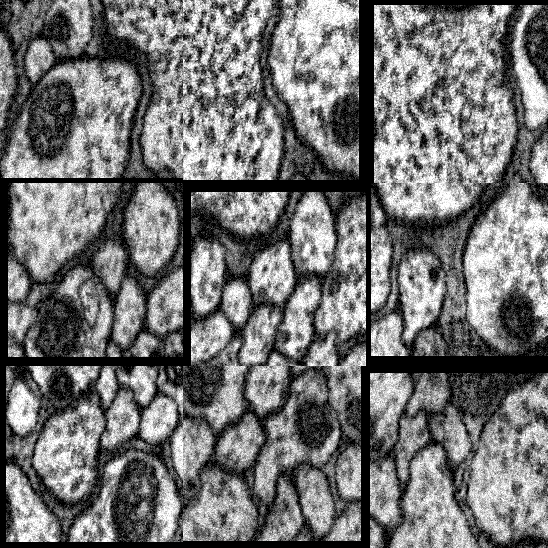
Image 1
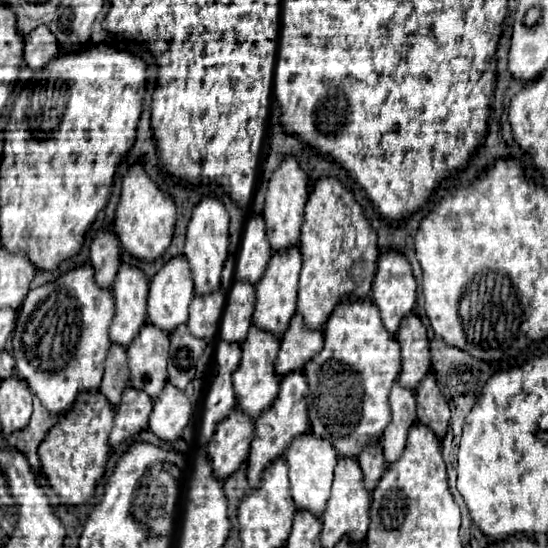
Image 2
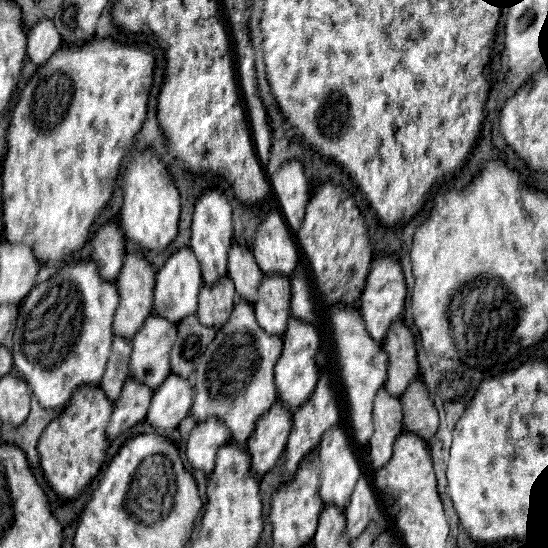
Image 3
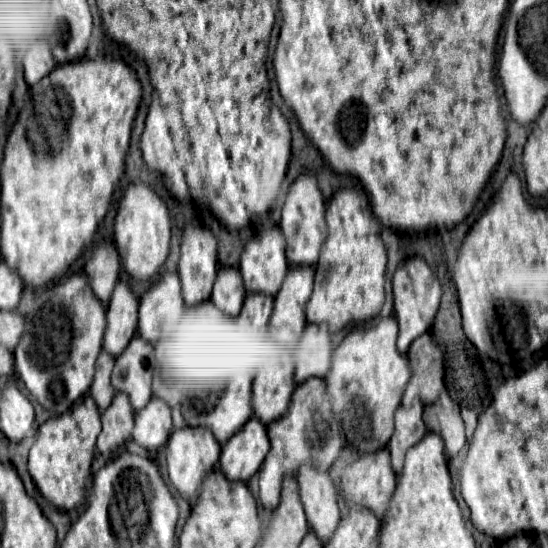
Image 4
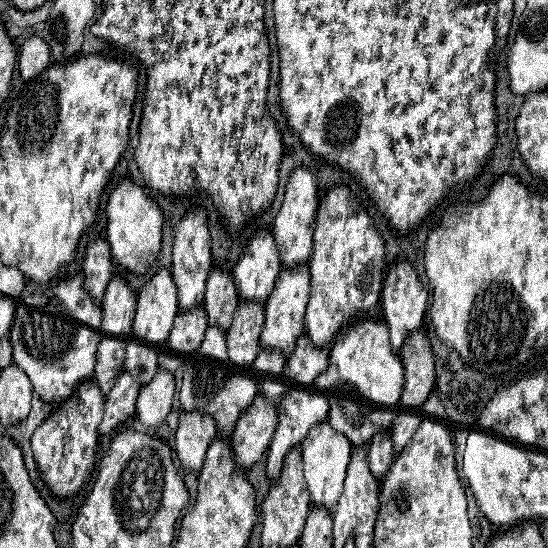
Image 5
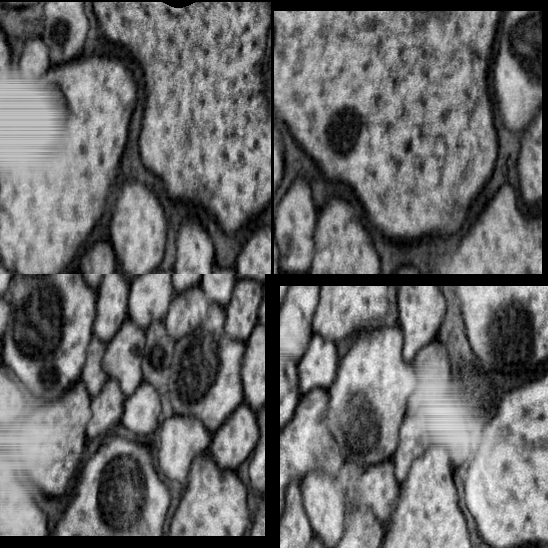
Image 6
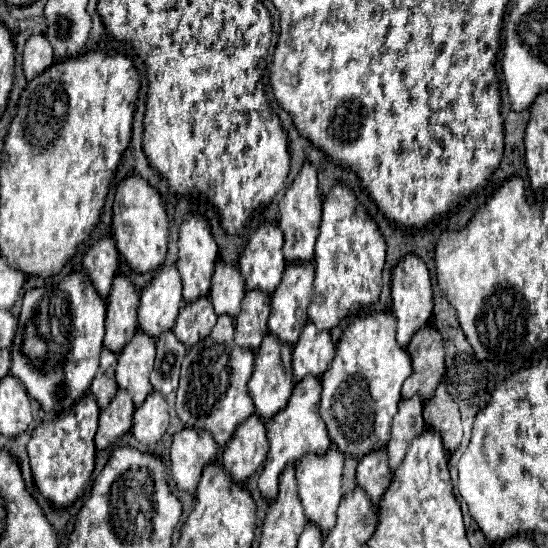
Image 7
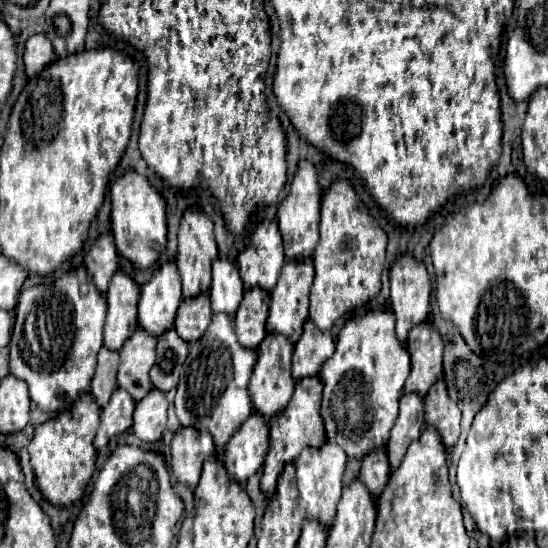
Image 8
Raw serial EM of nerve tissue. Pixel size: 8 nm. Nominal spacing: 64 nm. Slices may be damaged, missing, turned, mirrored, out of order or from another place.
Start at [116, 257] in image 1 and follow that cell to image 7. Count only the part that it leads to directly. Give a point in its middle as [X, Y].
[101, 263]

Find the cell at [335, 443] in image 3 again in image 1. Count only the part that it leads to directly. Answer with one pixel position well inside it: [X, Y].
[312, 486]

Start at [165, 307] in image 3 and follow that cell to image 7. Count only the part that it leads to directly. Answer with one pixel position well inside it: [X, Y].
[161, 301]

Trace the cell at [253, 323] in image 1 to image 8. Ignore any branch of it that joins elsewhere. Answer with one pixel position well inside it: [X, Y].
[250, 323]

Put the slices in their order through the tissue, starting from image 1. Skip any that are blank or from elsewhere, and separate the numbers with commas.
1, 4, 6, 7, 8, 5, 2, 3

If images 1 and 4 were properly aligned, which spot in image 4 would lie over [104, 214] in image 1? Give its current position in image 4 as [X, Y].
[96, 223]

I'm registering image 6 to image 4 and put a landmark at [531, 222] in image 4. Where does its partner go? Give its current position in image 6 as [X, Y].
[524, 232]

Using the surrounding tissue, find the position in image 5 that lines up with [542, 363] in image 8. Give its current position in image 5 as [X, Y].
[538, 375]

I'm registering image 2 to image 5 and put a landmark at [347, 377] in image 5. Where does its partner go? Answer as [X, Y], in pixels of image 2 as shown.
[342, 359]

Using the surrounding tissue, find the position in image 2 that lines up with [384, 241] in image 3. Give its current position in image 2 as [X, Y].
[387, 234]

